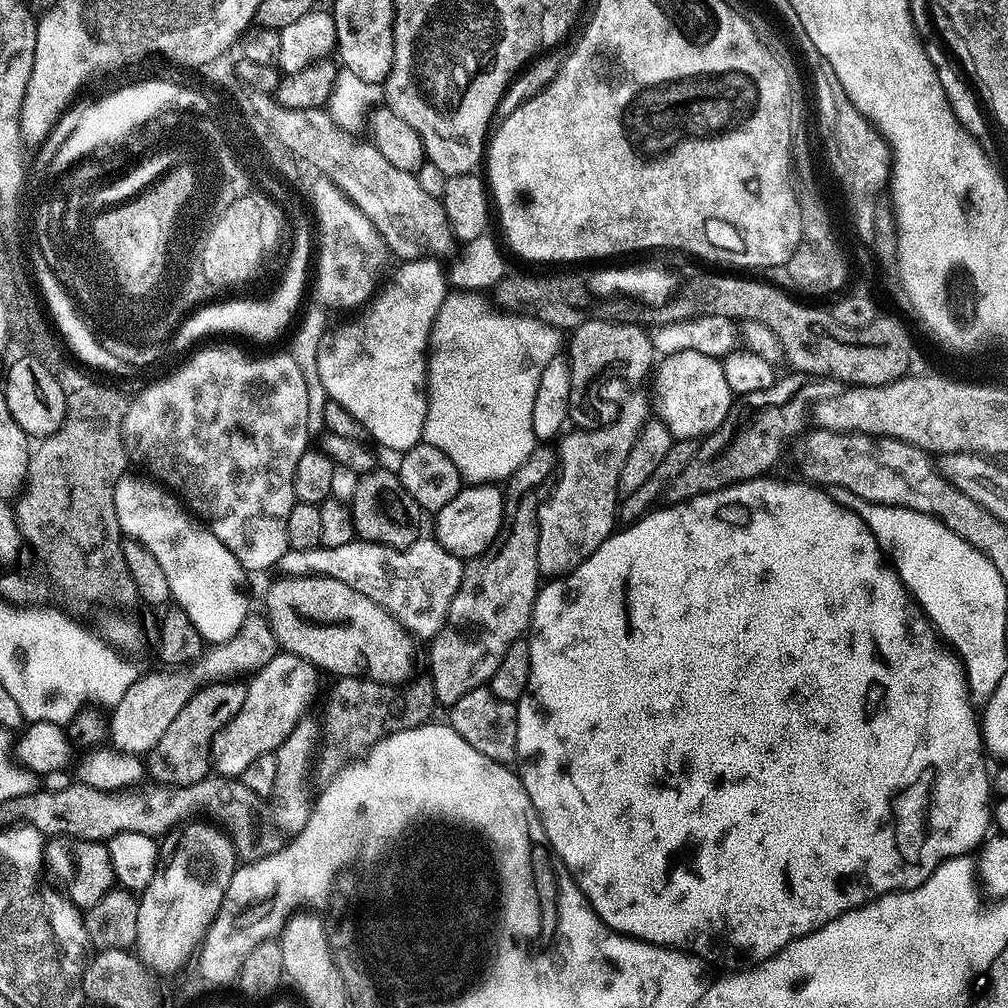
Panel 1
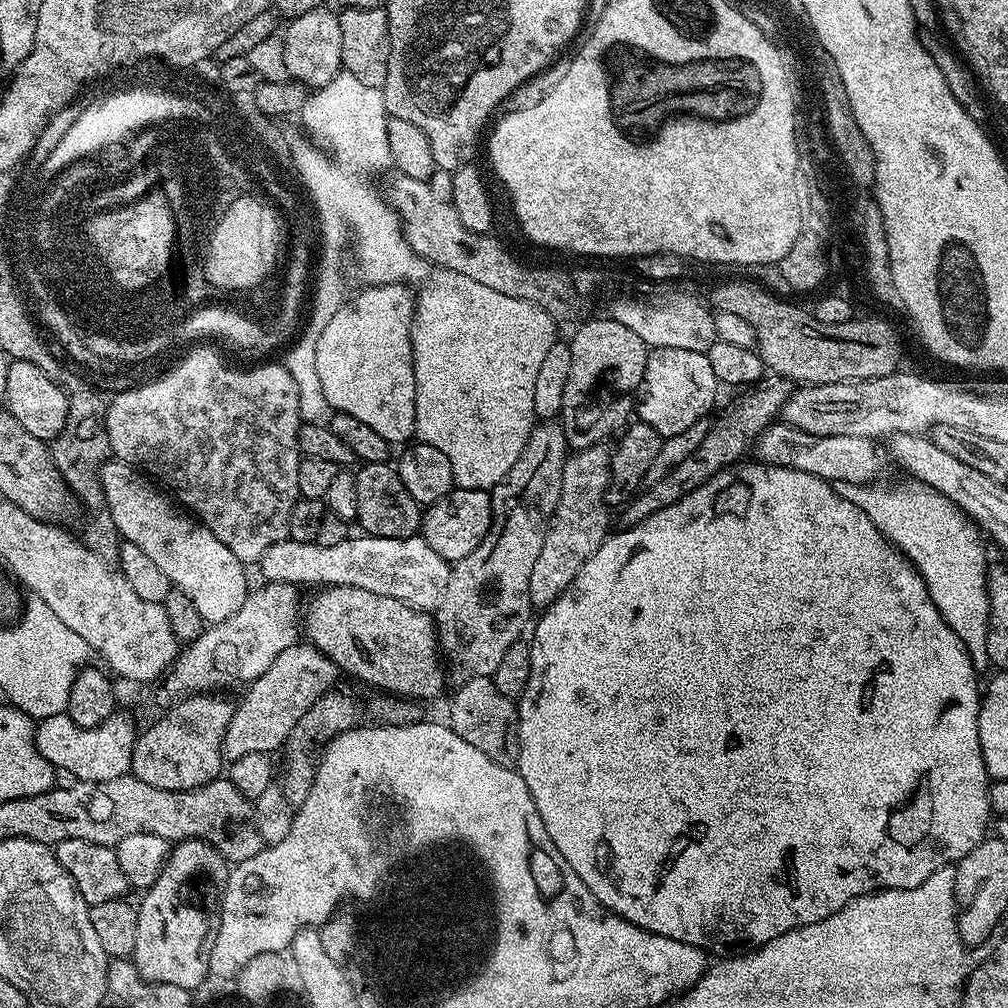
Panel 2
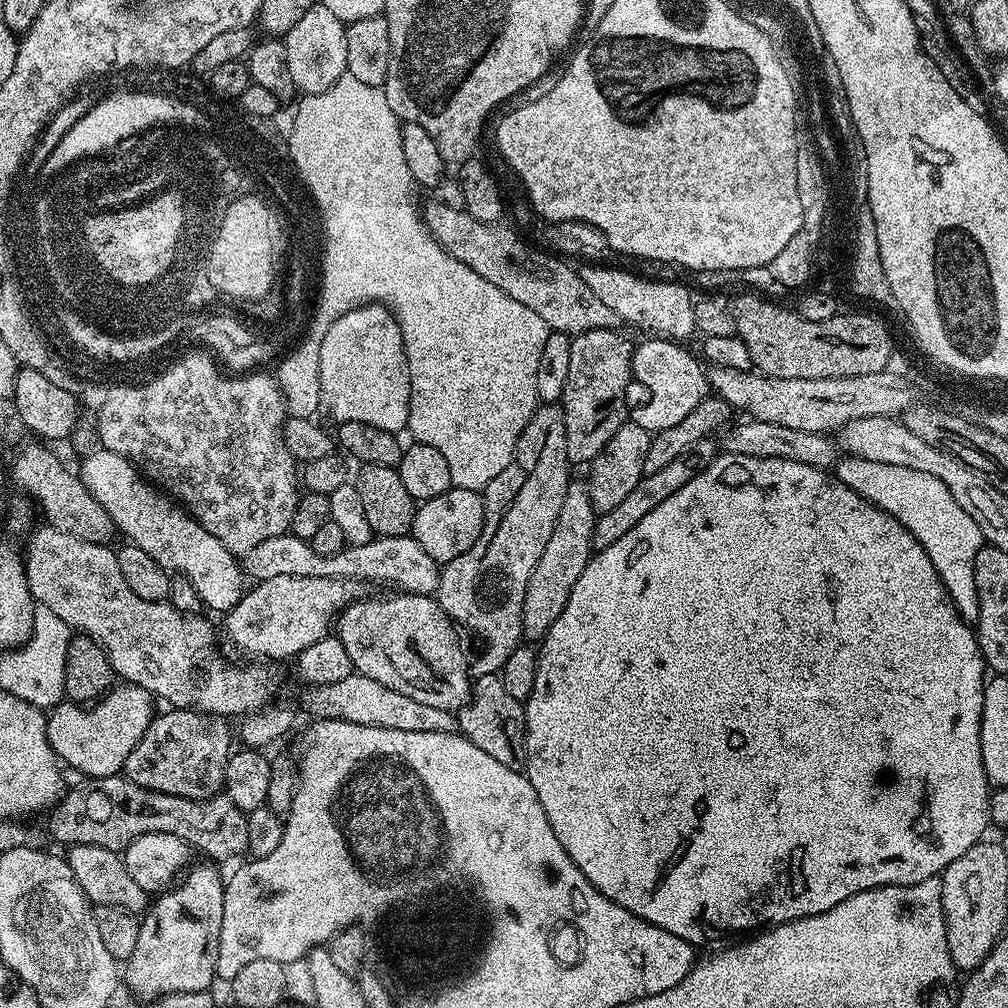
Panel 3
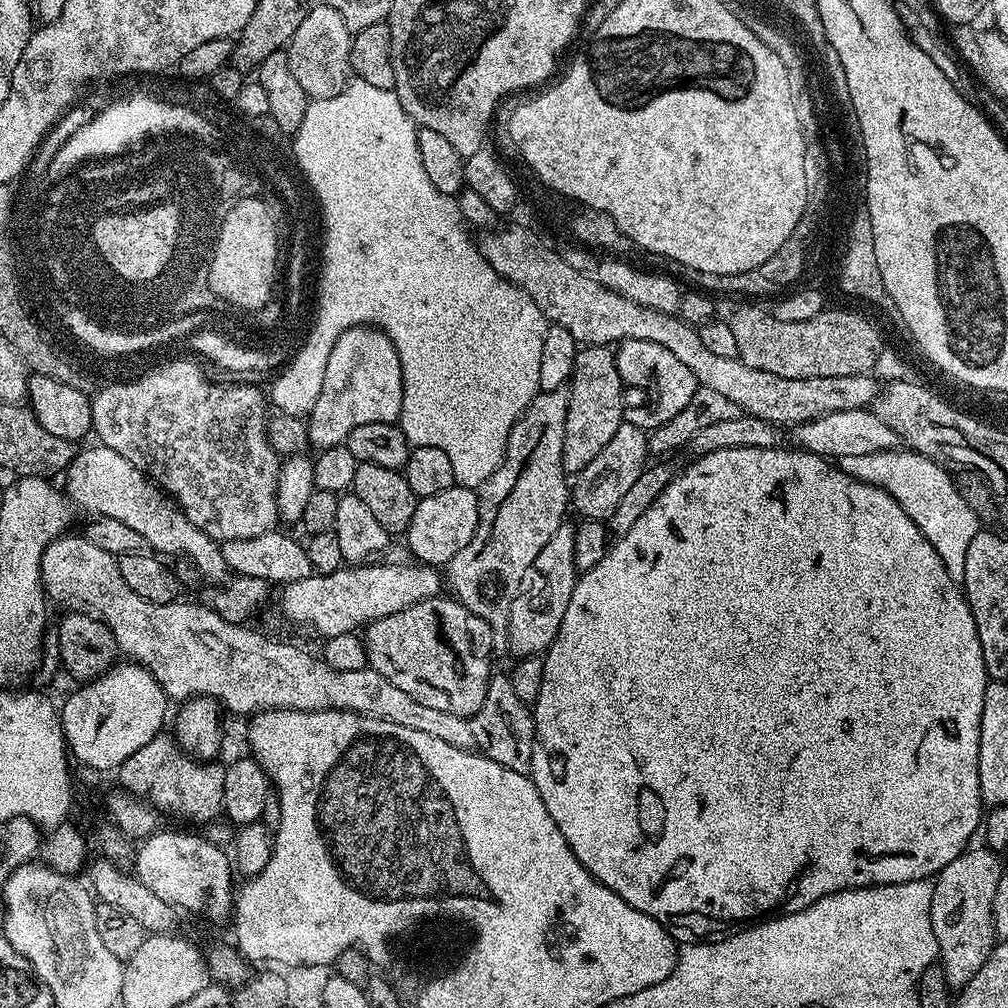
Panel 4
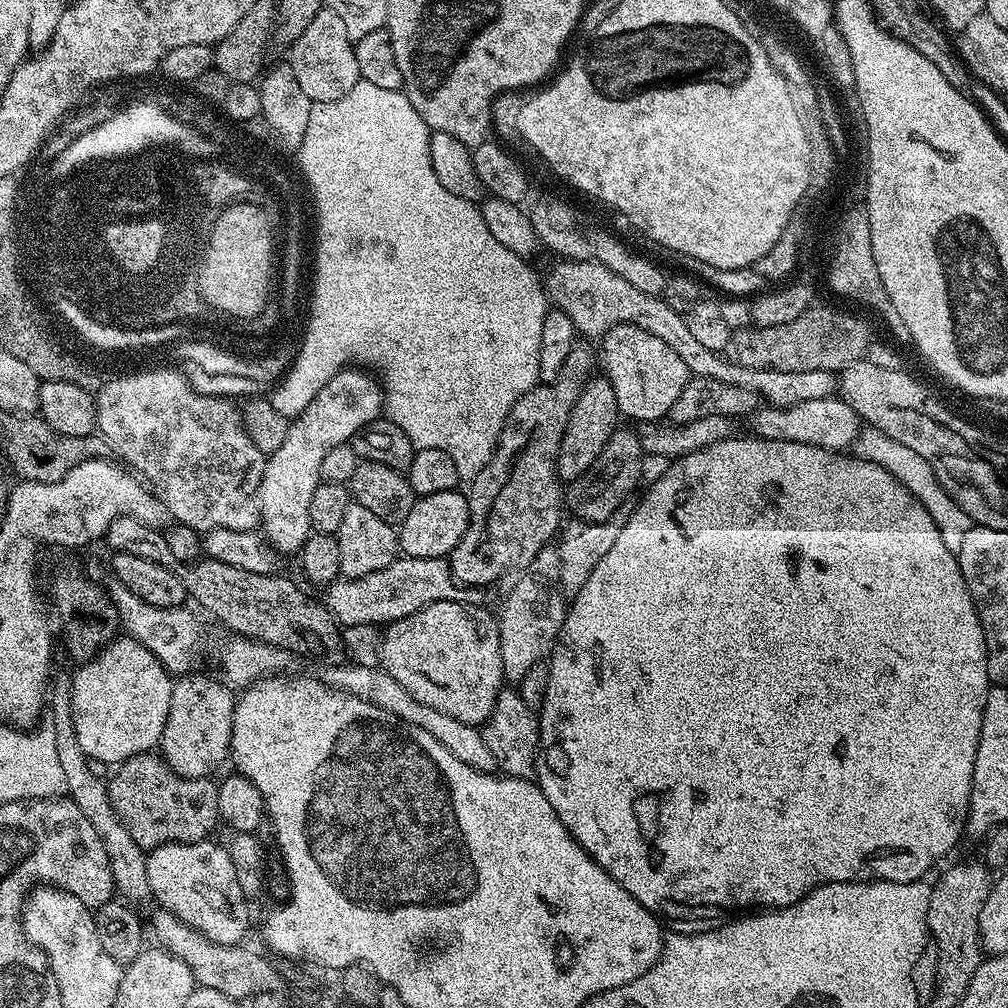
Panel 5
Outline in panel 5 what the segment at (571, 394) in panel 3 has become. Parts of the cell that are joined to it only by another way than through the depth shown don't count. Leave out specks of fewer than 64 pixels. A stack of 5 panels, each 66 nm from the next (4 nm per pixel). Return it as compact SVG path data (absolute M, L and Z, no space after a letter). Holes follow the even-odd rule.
M593 375L582 390L578 402L574 402L574 410L570 410L568 425L560 443L560 453L556 459L556 474L561 481L577 480L579 476L586 474L586 470L590 470L590 466L594 466L594 458L602 454L602 446L610 442L621 420L618 398L614 398L614 390L607 376Z

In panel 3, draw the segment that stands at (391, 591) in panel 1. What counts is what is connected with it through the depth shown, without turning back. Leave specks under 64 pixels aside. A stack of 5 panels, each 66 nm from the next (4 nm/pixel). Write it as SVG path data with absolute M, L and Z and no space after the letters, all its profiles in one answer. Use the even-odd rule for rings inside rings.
M285 534L266 538L254 546L254 550L243 553L243 575L259 582L266 578L278 578L278 574L290 574L310 578L311 576L333 576L343 580L373 580L376 584L397 584L397 589L414 596L427 596L435 593L440 581L441 565L437 564L410 534L406 536L376 536L365 544L348 544L338 554L323 556L314 554L311 543Z

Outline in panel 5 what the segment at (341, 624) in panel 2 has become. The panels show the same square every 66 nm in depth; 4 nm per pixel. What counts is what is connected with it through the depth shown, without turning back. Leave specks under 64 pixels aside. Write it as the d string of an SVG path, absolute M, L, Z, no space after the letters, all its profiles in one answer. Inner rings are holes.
M457 600L434 602L383 629L380 667L406 686L422 706L442 710L458 722L482 726L506 681L500 653L500 625L480 604Z

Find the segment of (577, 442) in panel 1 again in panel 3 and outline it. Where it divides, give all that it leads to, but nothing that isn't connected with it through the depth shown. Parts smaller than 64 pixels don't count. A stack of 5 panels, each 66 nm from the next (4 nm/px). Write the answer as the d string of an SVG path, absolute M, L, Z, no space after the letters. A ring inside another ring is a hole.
M569 483L566 498L562 498L562 510L558 510L558 522L554 522L554 534L550 534L550 542L546 542L546 550L542 550L542 558L538 558L538 566L534 566L526 586L522 626L529 641L539 641L548 633L550 626L554 626L554 618L562 614L566 598L570 598L570 590L574 590L574 582L578 582L582 570L586 570L588 561L592 559L597 515L595 506L590 502L587 483Z

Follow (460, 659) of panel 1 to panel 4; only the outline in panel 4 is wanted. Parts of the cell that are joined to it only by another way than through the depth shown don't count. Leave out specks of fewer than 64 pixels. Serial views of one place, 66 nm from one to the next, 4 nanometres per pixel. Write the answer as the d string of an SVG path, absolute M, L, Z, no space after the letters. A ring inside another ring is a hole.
M567 387L550 390L549 392L539 391L530 402L530 406L524 408L523 414L516 417L514 426L510 430L510 438L506 442L504 461L498 466L498 470L494 470L494 474L490 474L490 478L486 478L486 482L480 485L478 489L478 530L474 530L474 538L470 538L470 543L464 549L458 550L458 554L454 554L454 558L446 566L447 591L451 593L459 604L466 606L468 613L477 621L485 620L494 631L500 632L500 634L507 633L510 606L522 586L522 578L526 578L526 570L530 570L530 562L534 562L534 558L538 558L538 554L542 551L542 546L546 546L546 542L550 542L550 537L553 536L554 530L558 530L558 526L565 523L567 516L564 515L570 512L570 480L564 471L564 451L562 450L562 438L566 434L568 393L569 389Z

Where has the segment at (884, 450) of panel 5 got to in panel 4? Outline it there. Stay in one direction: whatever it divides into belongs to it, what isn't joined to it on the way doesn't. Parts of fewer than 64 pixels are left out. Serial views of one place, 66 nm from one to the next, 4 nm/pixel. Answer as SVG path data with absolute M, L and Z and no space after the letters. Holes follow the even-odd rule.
M895 451L850 454L839 457L838 467L854 478L886 489L932 543L948 573L953 578L963 577L966 570L966 550L982 528L979 518L976 517L979 516L977 509L972 507L967 495L963 496L956 489L956 484L948 473L951 471L945 465L930 462L927 456L919 454L896 455Z

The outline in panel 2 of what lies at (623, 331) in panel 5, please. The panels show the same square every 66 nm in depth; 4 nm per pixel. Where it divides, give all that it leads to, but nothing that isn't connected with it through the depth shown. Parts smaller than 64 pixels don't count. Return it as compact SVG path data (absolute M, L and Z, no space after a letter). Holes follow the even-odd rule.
M654 348L649 351L644 367L642 388L648 391L648 397L641 404L639 401L639 423L654 426L660 436L667 438L682 434L682 430L688 430L694 422L709 415L707 412L716 404L718 381L707 354L677 348Z

